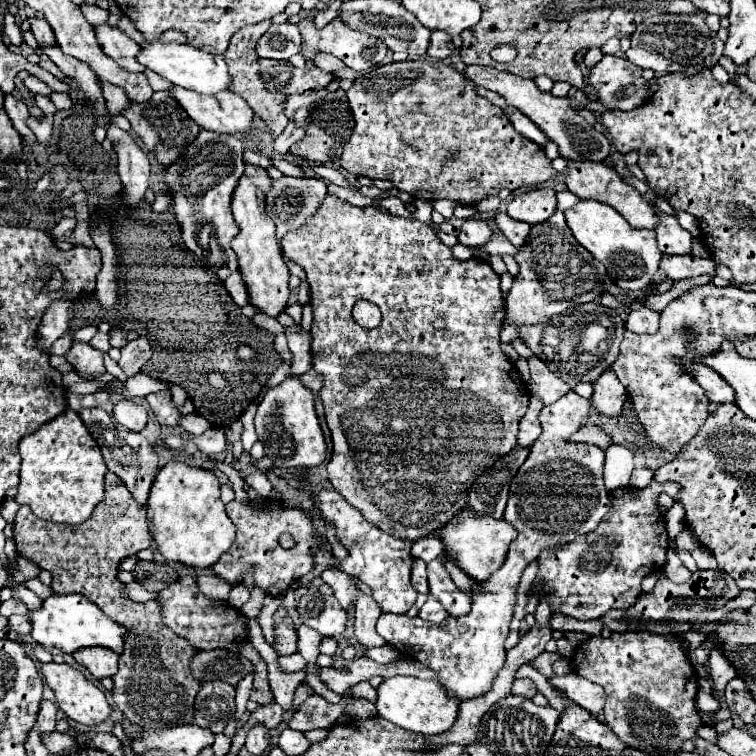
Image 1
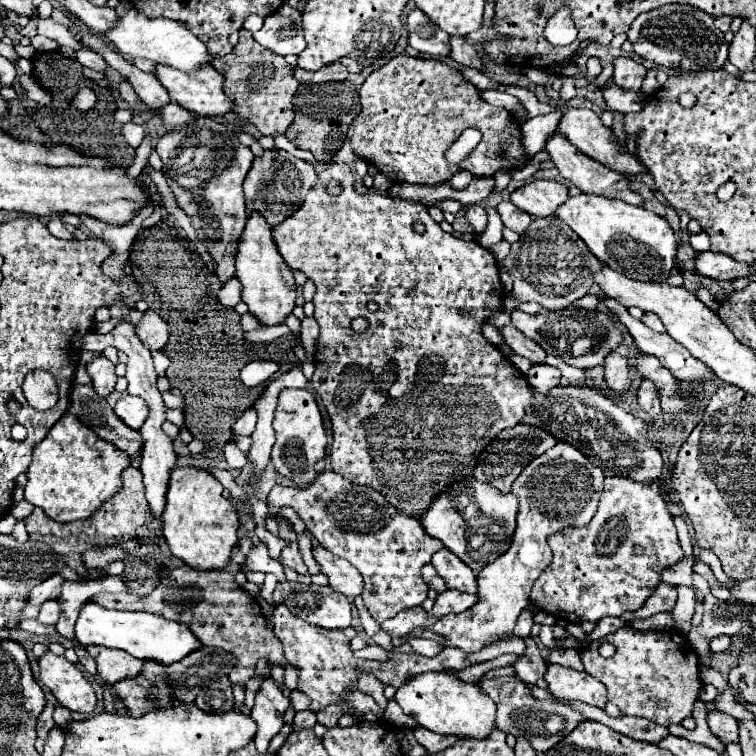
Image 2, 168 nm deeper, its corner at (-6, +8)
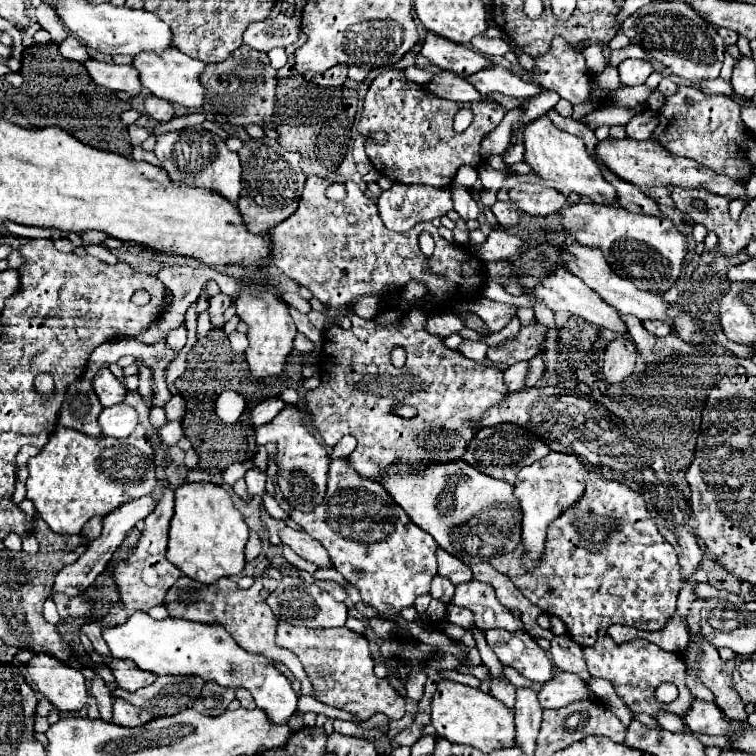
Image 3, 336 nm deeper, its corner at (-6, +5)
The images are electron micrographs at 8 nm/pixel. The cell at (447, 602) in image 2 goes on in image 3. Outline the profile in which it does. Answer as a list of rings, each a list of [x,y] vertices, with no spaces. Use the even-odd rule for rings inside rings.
[[[469,581],[469,583],[457,585],[457,591],[455,591],[451,603],[473,611],[475,623],[481,631],[487,631],[487,629],[517,631],[517,629],[523,629],[521,619],[515,619],[513,613],[499,603],[499,599],[495,597],[495,589],[489,583]]]

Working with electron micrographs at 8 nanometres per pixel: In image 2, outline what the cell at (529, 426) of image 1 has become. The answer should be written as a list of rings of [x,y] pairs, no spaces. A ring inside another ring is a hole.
[[[547,364],[531,366],[529,372],[525,374],[525,378],[535,388],[535,392],[539,392],[539,394],[547,394],[547,390],[561,384],[561,372],[553,366],[547,366]]]

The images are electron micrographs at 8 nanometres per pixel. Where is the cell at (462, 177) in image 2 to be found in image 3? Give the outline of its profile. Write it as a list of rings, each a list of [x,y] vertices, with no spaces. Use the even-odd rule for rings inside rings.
[[[463,165],[463,167],[457,171],[457,177],[455,177],[455,181],[461,183],[461,185],[465,185],[465,187],[471,187],[477,179],[479,179],[477,169],[473,169],[473,167],[469,167],[469,165]]]

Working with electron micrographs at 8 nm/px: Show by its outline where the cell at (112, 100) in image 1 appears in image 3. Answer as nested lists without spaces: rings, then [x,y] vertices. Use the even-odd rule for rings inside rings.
[[[69,37],[65,39],[61,45],[59,45],[59,51],[63,57],[71,59],[71,61],[77,61],[77,63],[85,63],[89,59],[89,53],[87,53],[87,47],[81,45],[81,41],[77,41],[75,37]]]

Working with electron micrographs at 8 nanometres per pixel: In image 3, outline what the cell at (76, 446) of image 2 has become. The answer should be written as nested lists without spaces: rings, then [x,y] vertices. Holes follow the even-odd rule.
[[[61,425],[55,427],[53,435],[49,437],[47,445],[29,459],[29,479],[27,479],[27,499],[33,501],[37,515],[61,535],[79,533],[81,527],[95,515],[107,515],[119,505],[149,495],[157,485],[157,473],[153,465],[153,449],[145,437],[127,437],[127,439],[113,439],[113,437],[89,437],[81,431],[65,429]]]

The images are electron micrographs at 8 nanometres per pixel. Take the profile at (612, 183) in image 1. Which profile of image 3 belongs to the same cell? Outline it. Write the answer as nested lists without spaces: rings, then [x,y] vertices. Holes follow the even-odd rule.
[[[545,115],[525,127],[523,141],[525,141],[525,163],[529,163],[539,177],[561,183],[569,191],[575,191],[593,203],[613,205],[617,201],[617,191],[603,177],[601,167],[587,153],[585,143],[579,137],[573,137],[571,133],[557,129]]]

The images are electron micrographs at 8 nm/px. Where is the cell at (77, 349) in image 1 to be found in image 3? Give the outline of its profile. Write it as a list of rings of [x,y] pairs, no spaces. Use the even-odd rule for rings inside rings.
[[[99,369],[97,375],[93,377],[93,389],[101,401],[103,407],[111,407],[123,401],[123,395],[127,393],[127,389],[121,385],[121,381],[107,369]]]

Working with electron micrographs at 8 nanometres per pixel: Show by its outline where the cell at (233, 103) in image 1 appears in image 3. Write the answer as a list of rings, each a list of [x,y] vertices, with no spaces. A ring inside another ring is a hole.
[[[167,49],[163,55],[139,53],[133,57],[133,65],[139,71],[141,83],[155,97],[161,97],[169,103],[179,103],[189,109],[201,109],[205,103],[205,87],[201,85],[201,73],[205,71],[205,63],[187,57],[179,49]]]

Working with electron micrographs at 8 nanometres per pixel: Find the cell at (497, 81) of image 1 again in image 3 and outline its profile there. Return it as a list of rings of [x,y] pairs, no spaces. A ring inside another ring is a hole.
[[[607,137],[605,141],[599,141],[595,145],[595,157],[597,161],[613,171],[617,177],[621,177],[627,183],[633,183],[639,189],[651,189],[651,187],[665,187],[665,185],[683,185],[683,187],[707,187],[717,195],[731,197],[731,199],[745,199],[745,183],[733,181],[723,175],[715,175],[711,169],[695,163],[693,159],[685,157],[675,157],[667,153],[659,143],[645,139],[645,141],[635,141],[635,139],[613,139]]]

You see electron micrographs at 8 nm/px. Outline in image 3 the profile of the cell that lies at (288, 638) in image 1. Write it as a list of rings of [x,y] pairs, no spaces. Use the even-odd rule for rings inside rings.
[[[277,621],[277,645],[291,649],[299,657],[311,679],[313,699],[335,709],[357,713],[359,721],[369,719],[375,713],[403,717],[405,699],[391,687],[389,679],[375,677],[369,642],[363,635],[341,633],[341,629],[329,633],[329,629],[305,629]]]

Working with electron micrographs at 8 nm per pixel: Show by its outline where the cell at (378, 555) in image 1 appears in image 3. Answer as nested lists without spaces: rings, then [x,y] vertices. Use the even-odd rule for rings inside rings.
[[[337,459],[331,463],[331,469],[327,473],[327,491],[321,501],[311,513],[295,511],[295,523],[305,529],[313,539],[317,539],[329,553],[333,567],[361,593],[363,601],[373,607],[379,615],[385,619],[397,621],[399,613],[405,607],[413,607],[415,599],[419,595],[427,595],[431,589],[431,579],[437,575],[437,561],[435,551],[439,549],[435,539],[419,529],[407,513],[389,499],[389,493],[385,493],[385,487],[381,487],[375,481],[361,479],[343,459]]]

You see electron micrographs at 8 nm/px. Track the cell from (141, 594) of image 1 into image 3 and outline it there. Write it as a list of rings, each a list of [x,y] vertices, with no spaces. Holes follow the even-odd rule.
[[[95,675],[95,679],[91,681],[91,695],[93,695],[95,701],[97,701],[101,719],[103,719],[103,721],[111,721],[111,705],[113,705],[111,693],[109,693],[105,681],[103,681],[99,675]]]

